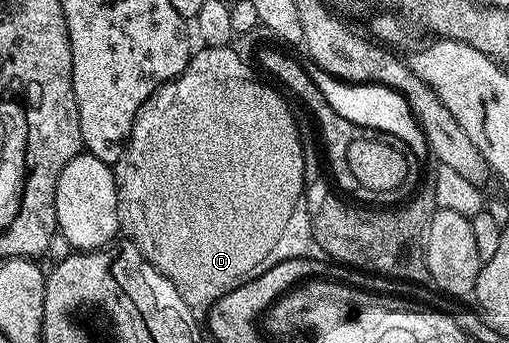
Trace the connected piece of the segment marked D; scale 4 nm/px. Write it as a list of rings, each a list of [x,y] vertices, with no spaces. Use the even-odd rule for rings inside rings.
[[[234,46],[203,47],[196,50],[188,61],[187,68],[171,82],[158,87],[145,106],[135,114],[131,137],[126,140],[123,155],[113,165],[117,185],[117,217],[122,234],[139,250],[146,262],[152,263],[174,285],[177,293],[181,293],[181,301],[185,301],[185,305],[189,305],[196,313],[206,312],[221,297],[225,297],[225,293],[233,293],[233,289],[245,285],[245,281],[253,281],[261,277],[261,273],[265,273],[263,267],[267,268],[267,263],[275,259],[275,255],[271,255],[271,247],[275,247],[275,240],[283,235],[283,227],[287,227],[287,216],[291,215],[295,196],[305,193],[302,145],[298,143],[292,104],[286,103],[274,91],[276,88],[270,82],[262,83],[255,76],[256,68],[251,68],[235,50]]]

